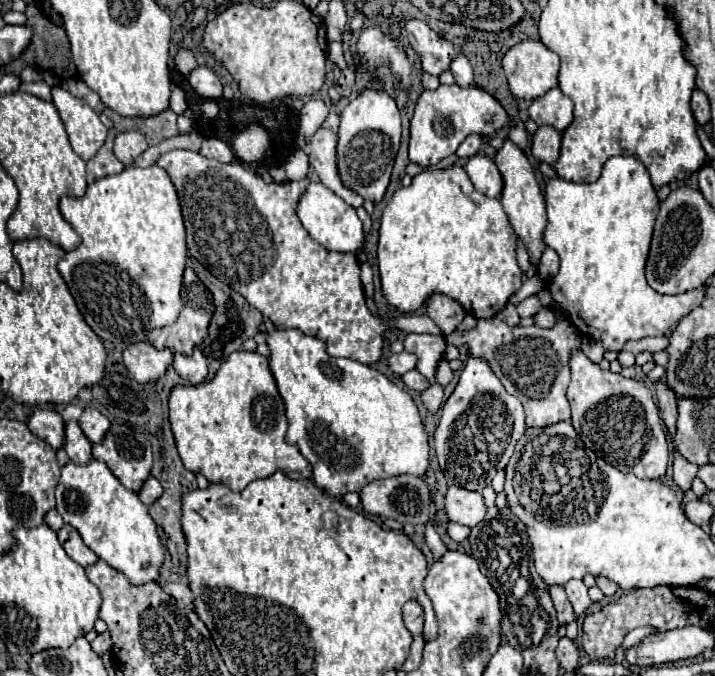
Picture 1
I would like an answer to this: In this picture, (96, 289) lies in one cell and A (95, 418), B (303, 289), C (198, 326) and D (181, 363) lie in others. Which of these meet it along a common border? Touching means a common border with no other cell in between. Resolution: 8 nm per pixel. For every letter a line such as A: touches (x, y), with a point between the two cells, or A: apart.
A: apart
B: touches (179, 203)
C: touches (180, 298)
D: apart

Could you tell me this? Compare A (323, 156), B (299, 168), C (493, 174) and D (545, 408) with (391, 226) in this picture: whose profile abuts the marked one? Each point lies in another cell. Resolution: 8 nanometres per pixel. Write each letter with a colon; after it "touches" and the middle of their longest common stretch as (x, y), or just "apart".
A: apart
B: apart
C: touches (475, 186)
D: touches (486, 317)

